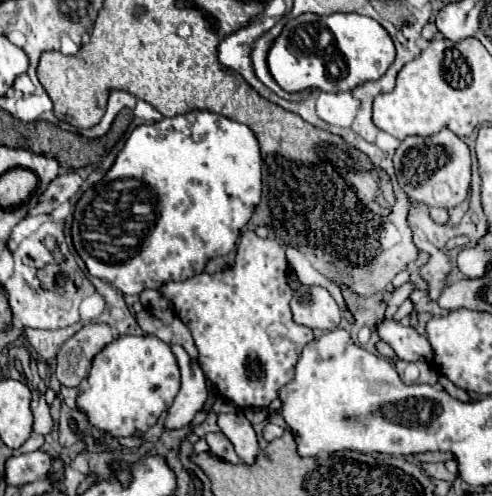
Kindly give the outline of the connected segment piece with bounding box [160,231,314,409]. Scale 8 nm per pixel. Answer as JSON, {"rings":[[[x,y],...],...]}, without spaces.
{"rings":[[[254,231],[242,233],[236,263],[230,269],[220,273],[200,273],[178,283],[172,281],[166,283],[160,291],[166,295],[166,299],[172,301],[174,313],[190,329],[200,353],[198,363],[204,375],[212,381],[224,399],[232,401],[240,409],[266,409],[278,397],[278,391],[294,379],[294,367],[302,353],[302,347],[314,339],[310,327],[298,325],[292,319],[292,289],[288,285],[288,261],[284,247],[272,237],[256,237]]]}

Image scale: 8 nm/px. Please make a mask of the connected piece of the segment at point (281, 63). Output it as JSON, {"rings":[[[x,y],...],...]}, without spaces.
{"rings":[[[334,13],[330,17],[320,17],[320,19],[316,19],[316,15],[300,15],[284,25],[280,37],[270,47],[268,67],[276,83],[286,91],[304,91],[316,87],[320,91],[338,93],[338,91],[354,89],[372,79],[380,79],[386,73],[386,69],[392,65],[394,57],[396,57],[396,49],[392,37],[372,17],[358,13]]]}

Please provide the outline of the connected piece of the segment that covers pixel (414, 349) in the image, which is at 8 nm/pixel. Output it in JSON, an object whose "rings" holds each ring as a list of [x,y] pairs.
{"rings":[[[396,321],[380,323],[378,335],[386,341],[402,361],[426,361],[432,363],[434,349],[424,335],[420,335],[412,325],[402,325]]]}

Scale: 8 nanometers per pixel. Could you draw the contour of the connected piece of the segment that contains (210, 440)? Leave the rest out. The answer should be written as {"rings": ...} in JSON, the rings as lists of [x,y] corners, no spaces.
{"rings":[[[208,433],[206,435],[206,443],[210,445],[210,453],[228,461],[228,463],[240,463],[240,457],[234,451],[234,445],[228,441],[228,437],[224,433]]]}

